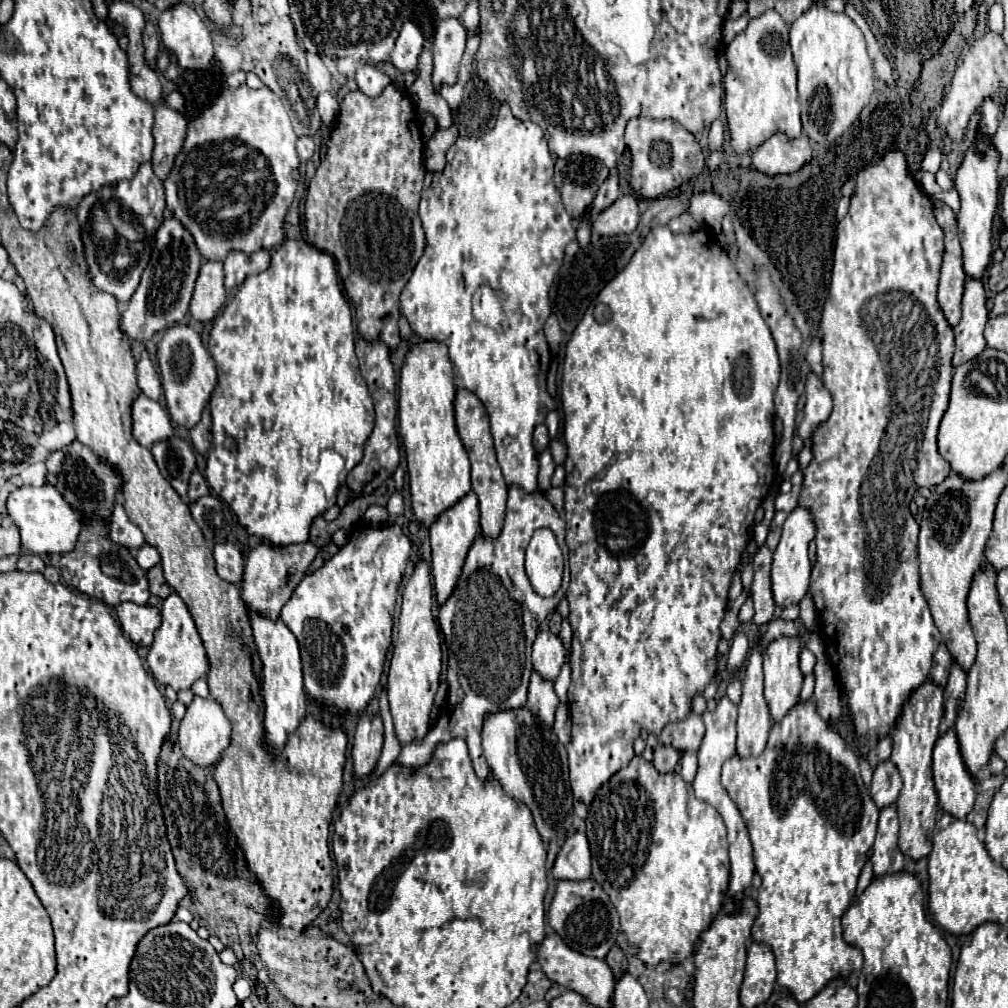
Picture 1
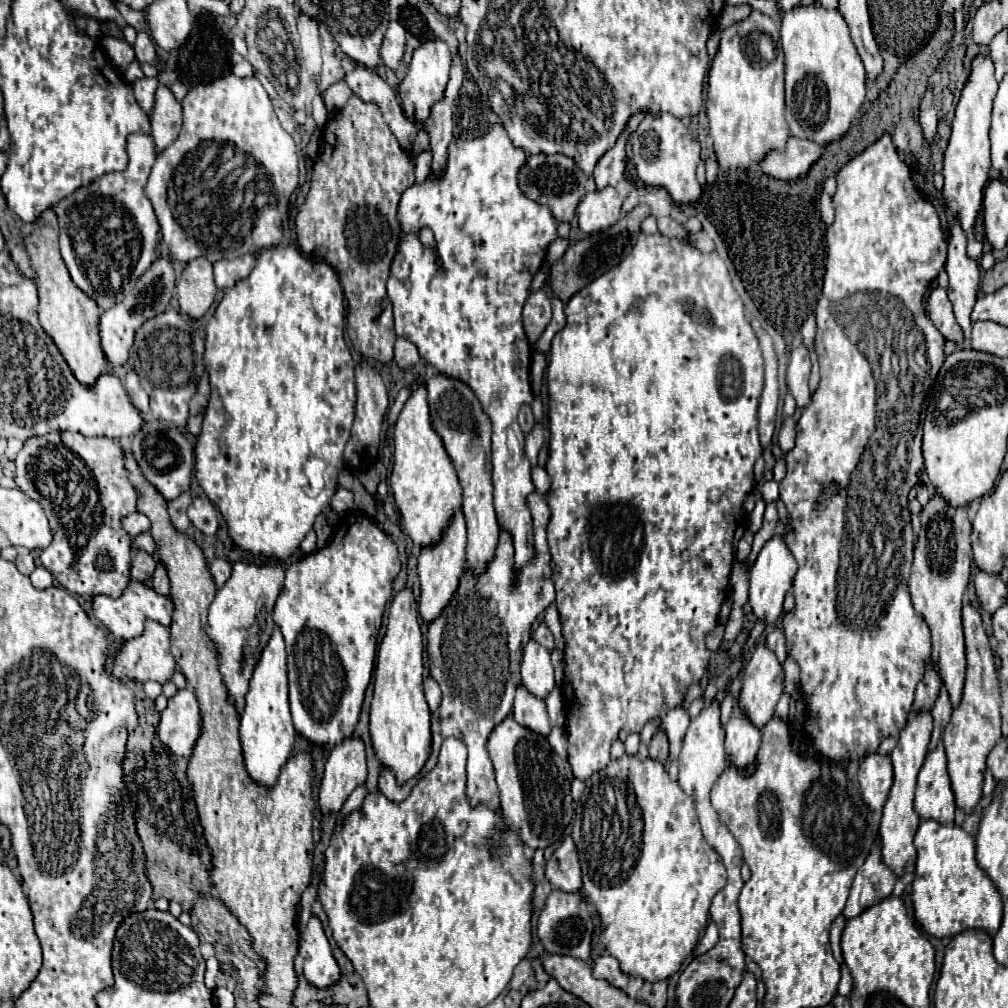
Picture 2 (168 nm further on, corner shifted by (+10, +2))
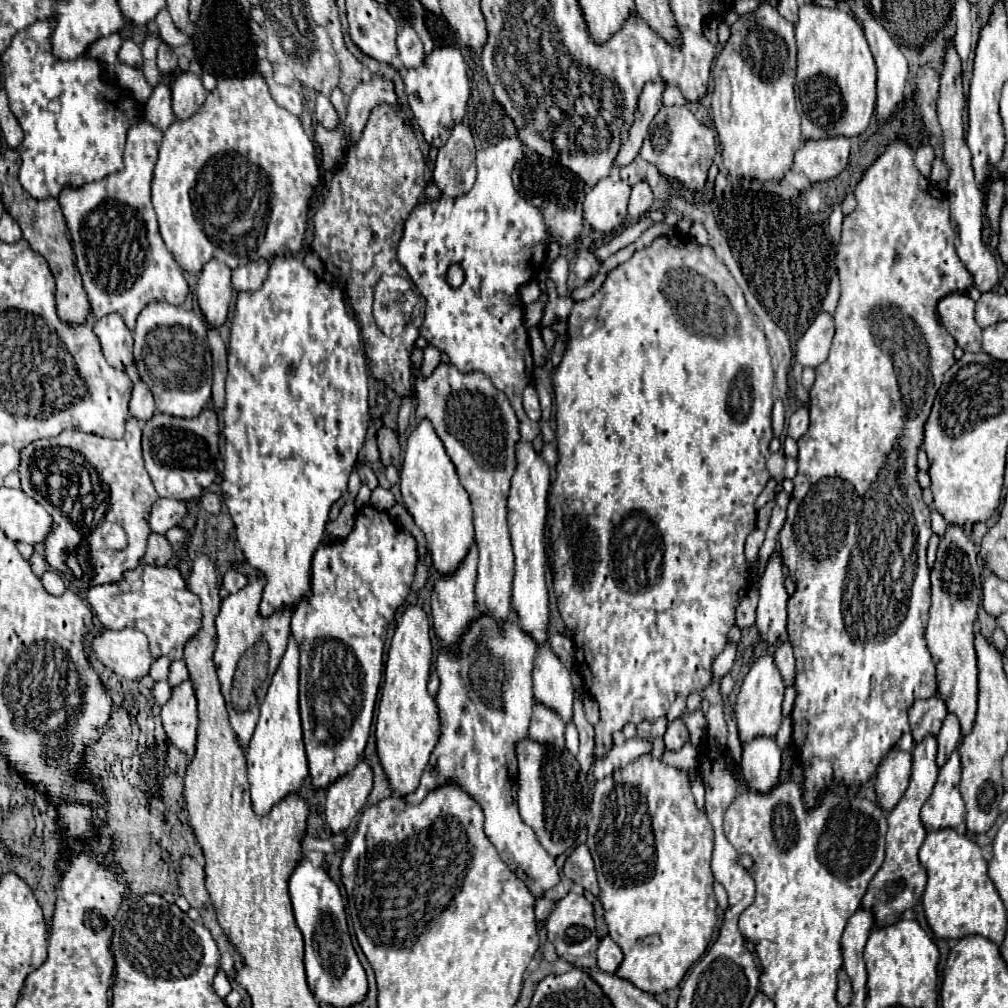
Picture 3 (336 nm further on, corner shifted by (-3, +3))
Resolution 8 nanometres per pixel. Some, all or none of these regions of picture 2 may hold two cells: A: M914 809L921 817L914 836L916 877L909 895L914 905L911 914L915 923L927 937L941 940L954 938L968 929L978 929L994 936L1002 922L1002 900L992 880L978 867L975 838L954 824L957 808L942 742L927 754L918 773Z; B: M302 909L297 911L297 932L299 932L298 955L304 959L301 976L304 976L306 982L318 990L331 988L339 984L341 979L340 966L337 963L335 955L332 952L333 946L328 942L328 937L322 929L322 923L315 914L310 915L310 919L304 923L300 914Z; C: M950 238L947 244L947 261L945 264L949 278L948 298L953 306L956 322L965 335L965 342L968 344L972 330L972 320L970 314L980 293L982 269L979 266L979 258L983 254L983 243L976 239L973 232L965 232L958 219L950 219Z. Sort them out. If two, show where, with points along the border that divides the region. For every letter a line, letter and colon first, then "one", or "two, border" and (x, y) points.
A: two, border (921, 820), (933, 819), (942, 824), (953, 823)
B: one
C: two, border (967, 232), (965, 236), (966, 253), (977, 260)

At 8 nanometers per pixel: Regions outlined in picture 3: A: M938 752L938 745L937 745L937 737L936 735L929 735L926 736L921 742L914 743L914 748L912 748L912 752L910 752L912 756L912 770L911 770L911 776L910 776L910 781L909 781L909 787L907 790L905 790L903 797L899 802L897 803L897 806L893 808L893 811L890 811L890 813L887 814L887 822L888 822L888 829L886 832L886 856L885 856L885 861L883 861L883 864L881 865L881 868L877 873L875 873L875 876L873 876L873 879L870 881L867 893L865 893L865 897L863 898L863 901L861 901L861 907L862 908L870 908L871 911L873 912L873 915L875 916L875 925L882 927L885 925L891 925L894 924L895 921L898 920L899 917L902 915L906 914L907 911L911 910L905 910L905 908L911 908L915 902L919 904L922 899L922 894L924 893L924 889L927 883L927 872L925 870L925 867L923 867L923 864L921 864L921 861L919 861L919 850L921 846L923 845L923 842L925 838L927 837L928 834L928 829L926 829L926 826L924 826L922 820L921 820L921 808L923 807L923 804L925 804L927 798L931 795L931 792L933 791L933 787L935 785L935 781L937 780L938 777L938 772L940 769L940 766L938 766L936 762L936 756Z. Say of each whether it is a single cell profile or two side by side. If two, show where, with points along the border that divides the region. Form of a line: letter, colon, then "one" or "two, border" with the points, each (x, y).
A: one

